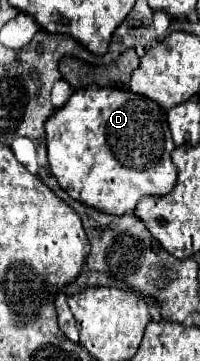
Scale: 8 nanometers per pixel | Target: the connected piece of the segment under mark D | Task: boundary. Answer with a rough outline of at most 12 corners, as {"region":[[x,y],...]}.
{"region":[[71,95],[45,123],[69,197],[125,215],[173,191],[151,99]]}

